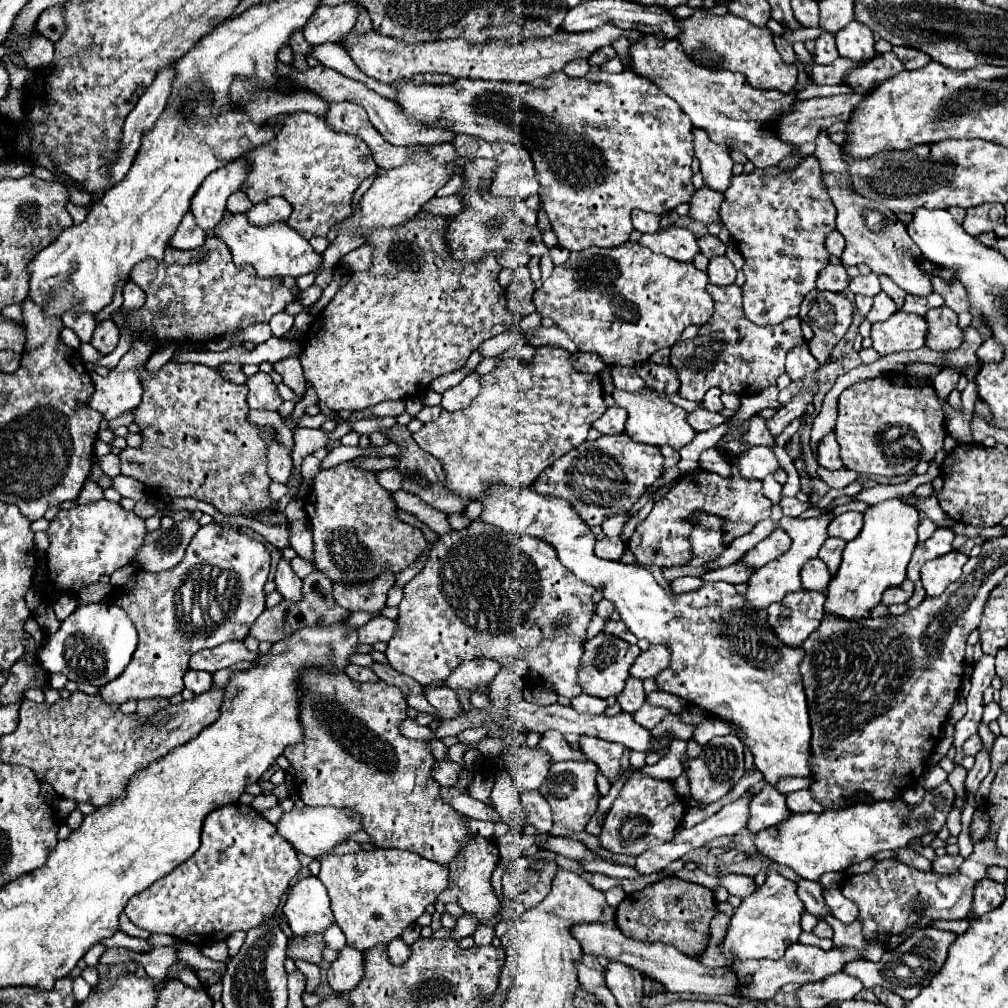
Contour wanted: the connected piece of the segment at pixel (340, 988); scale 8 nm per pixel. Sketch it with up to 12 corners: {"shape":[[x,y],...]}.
{"shape":[[346,945],[328,971],[328,983],[344,993],[360,983],[362,953]]}

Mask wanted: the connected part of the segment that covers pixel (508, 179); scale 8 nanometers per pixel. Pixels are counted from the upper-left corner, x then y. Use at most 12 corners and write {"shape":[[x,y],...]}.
{"shape":[[456,135],[458,155],[498,159],[492,195],[538,193],[530,153],[514,143]]}

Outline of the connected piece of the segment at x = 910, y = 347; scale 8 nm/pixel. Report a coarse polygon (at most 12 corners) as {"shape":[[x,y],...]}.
{"shape":[[896,311],[872,325],[880,355],[924,347],[928,323]]}

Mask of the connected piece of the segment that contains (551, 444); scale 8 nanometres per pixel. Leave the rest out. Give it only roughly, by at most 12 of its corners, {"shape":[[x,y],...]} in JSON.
{"shape":[[538,347],[412,435],[472,501],[530,487],[608,409]]}

